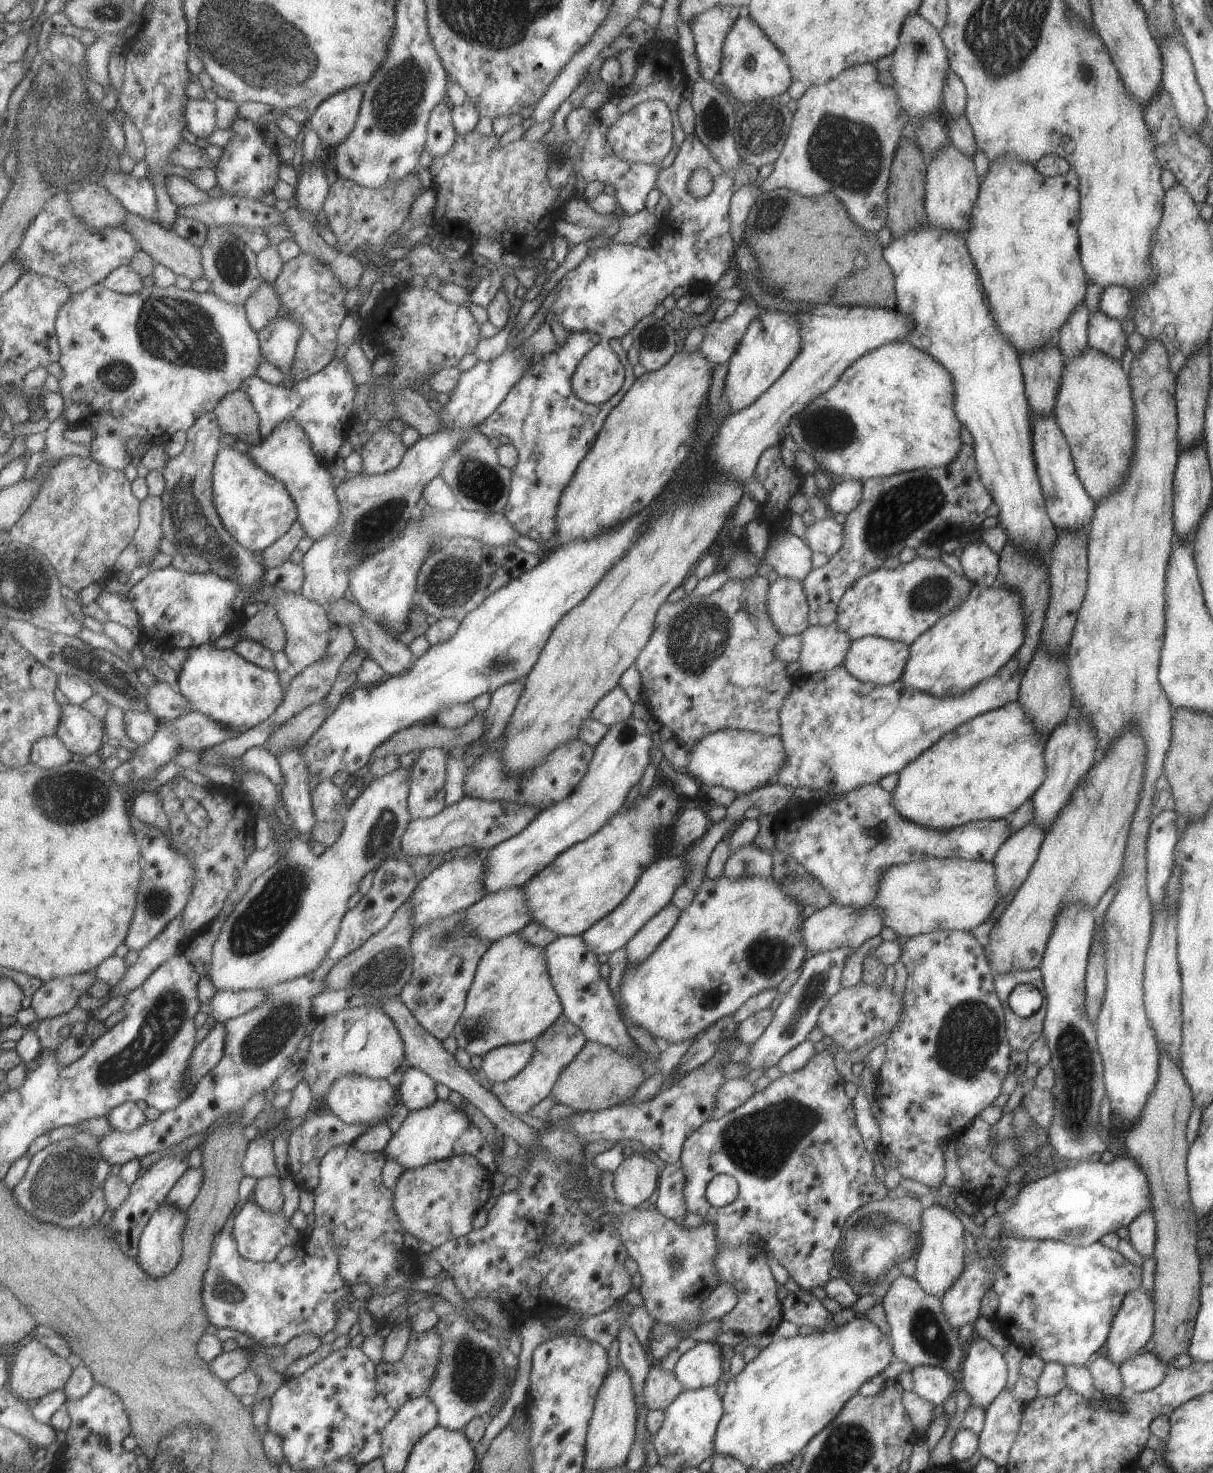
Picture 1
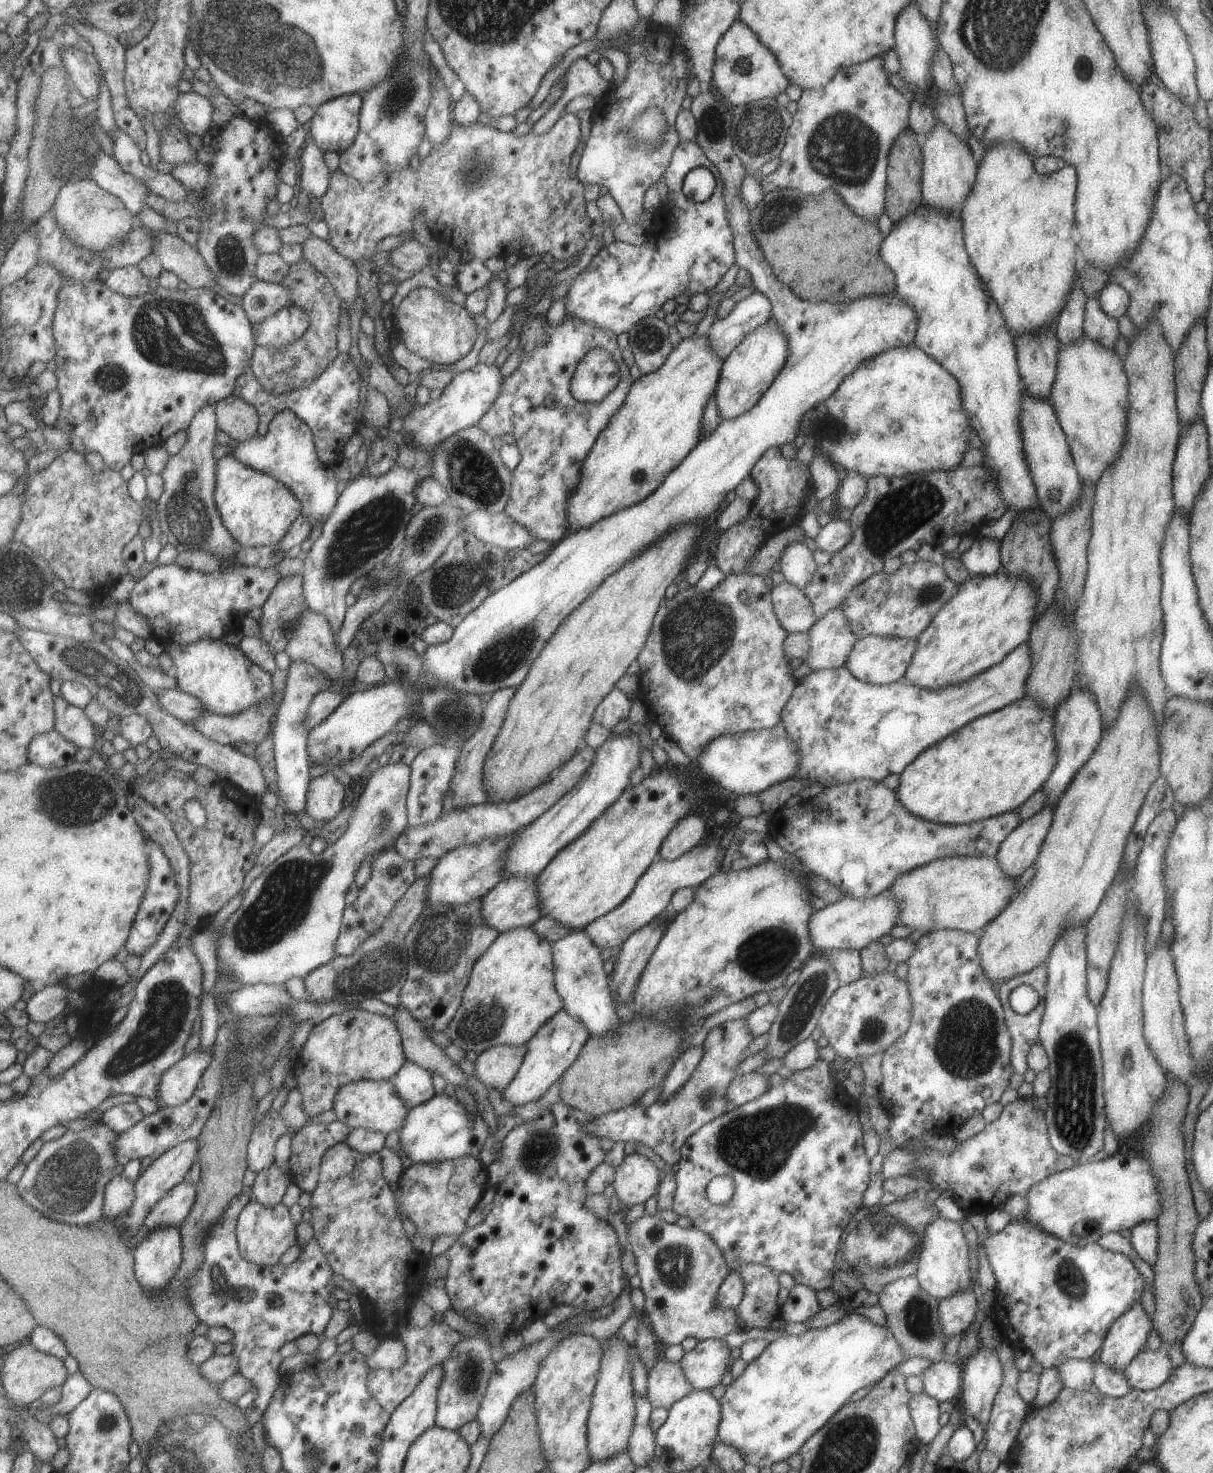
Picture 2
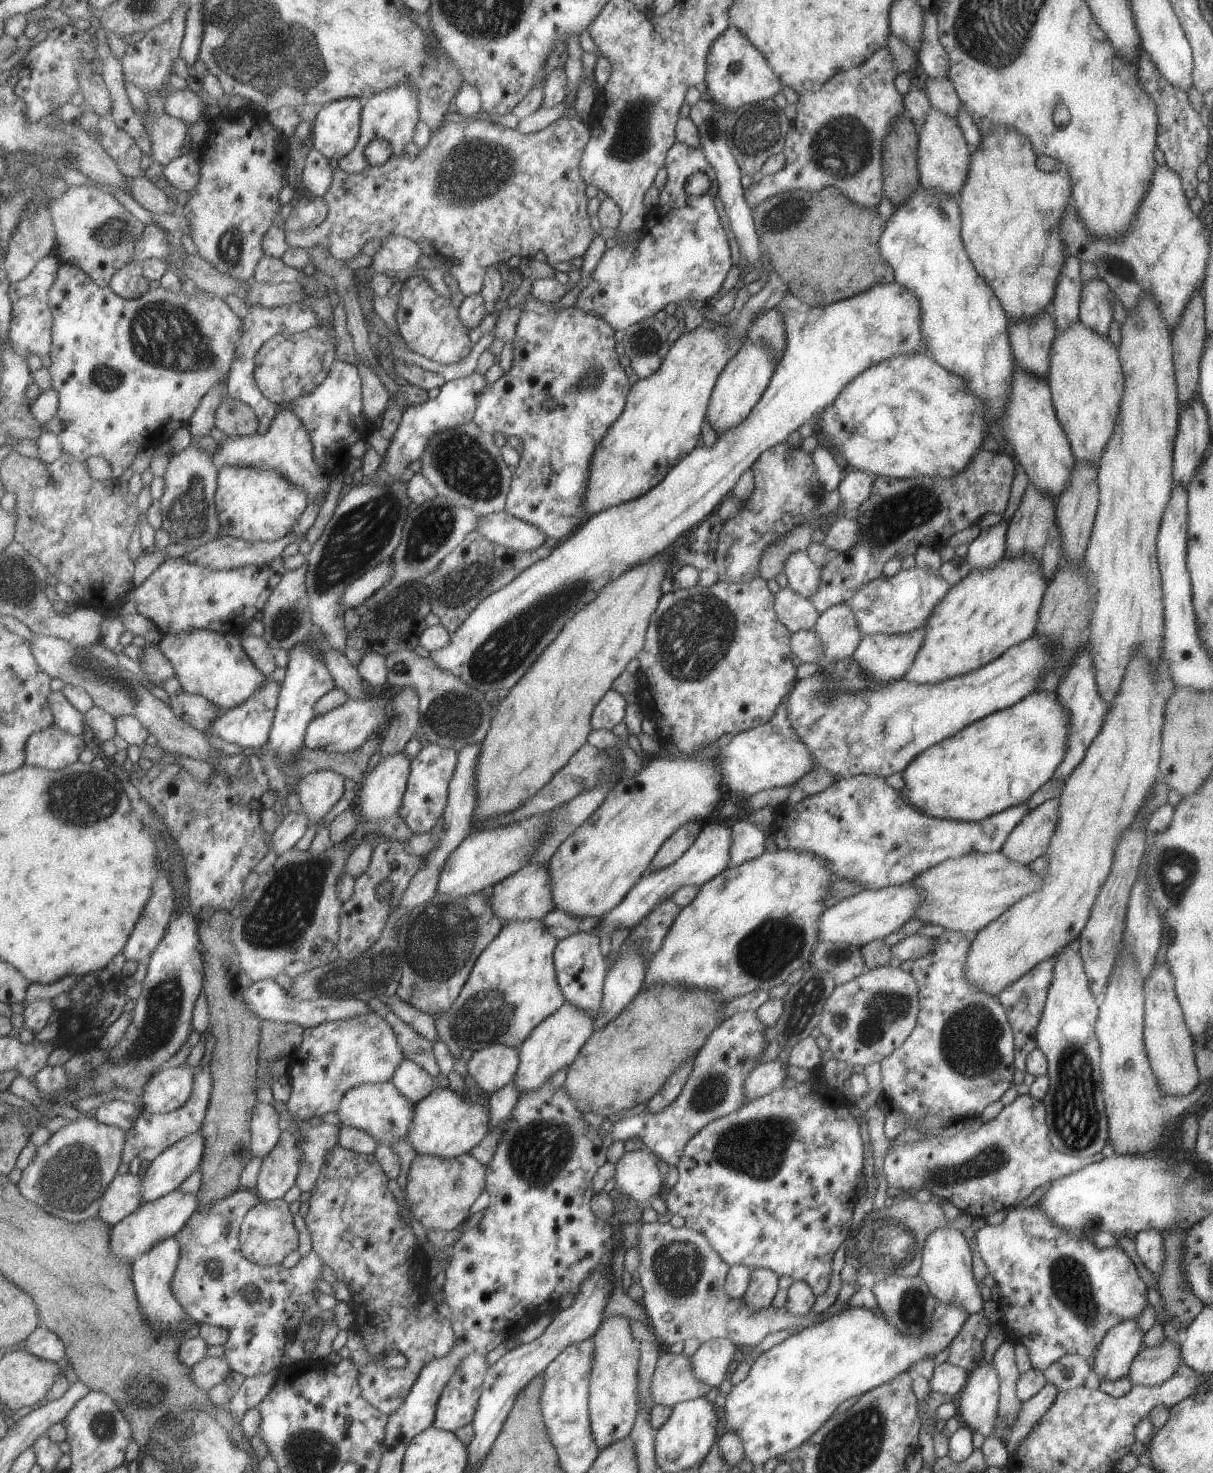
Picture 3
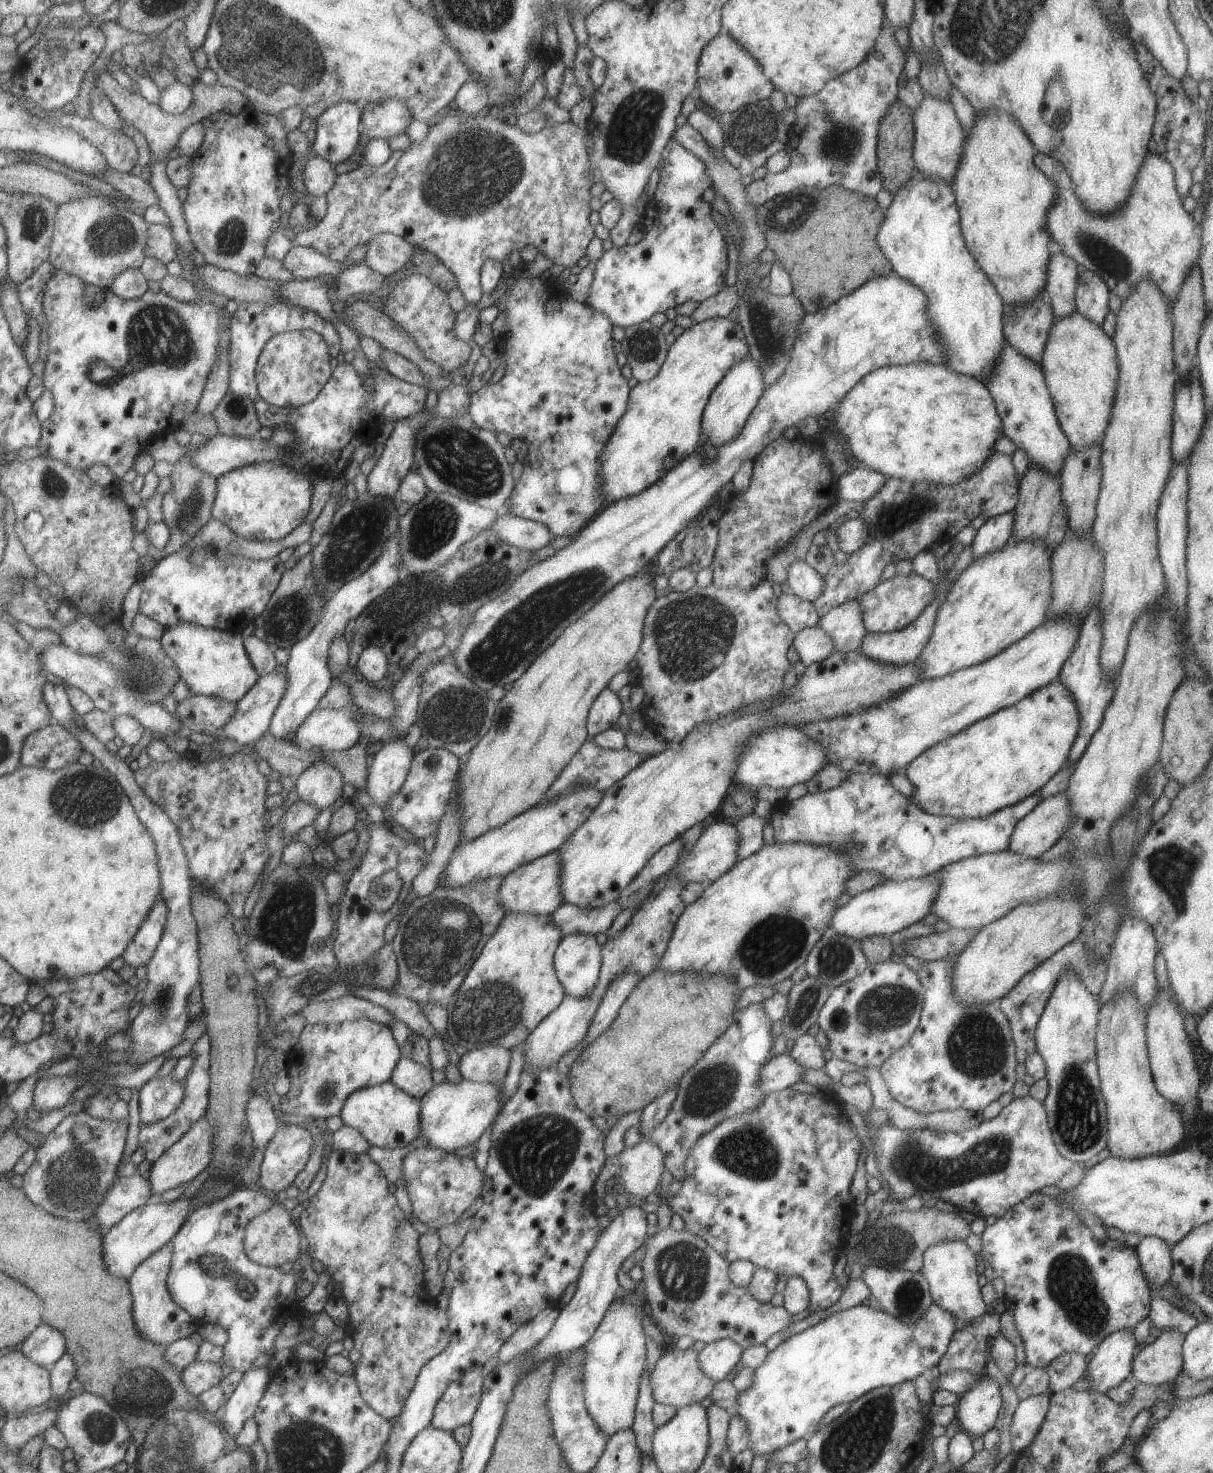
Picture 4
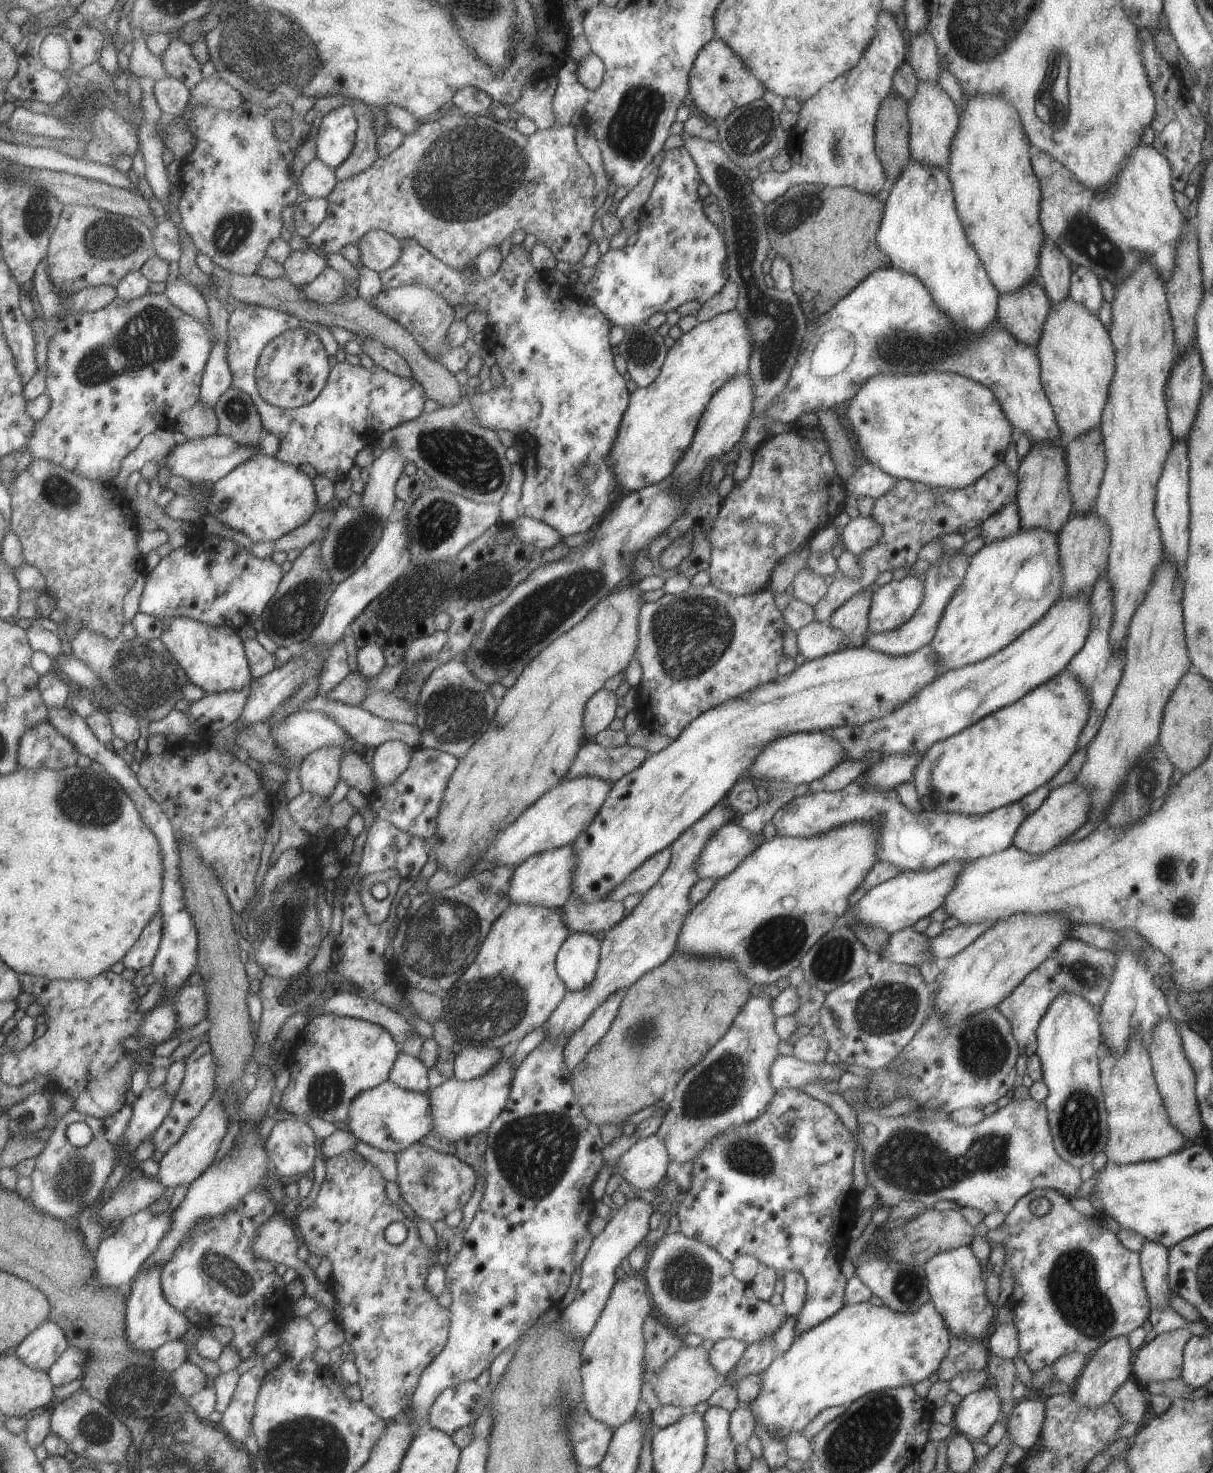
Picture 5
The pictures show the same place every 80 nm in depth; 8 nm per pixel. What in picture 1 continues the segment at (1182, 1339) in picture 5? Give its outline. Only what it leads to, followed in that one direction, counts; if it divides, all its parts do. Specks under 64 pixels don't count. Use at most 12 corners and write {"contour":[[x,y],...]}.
{"contour":[[1140,1351],[1116,1366],[1123,1395],[1152,1390],[1166,1376],[1155,1354]]}

